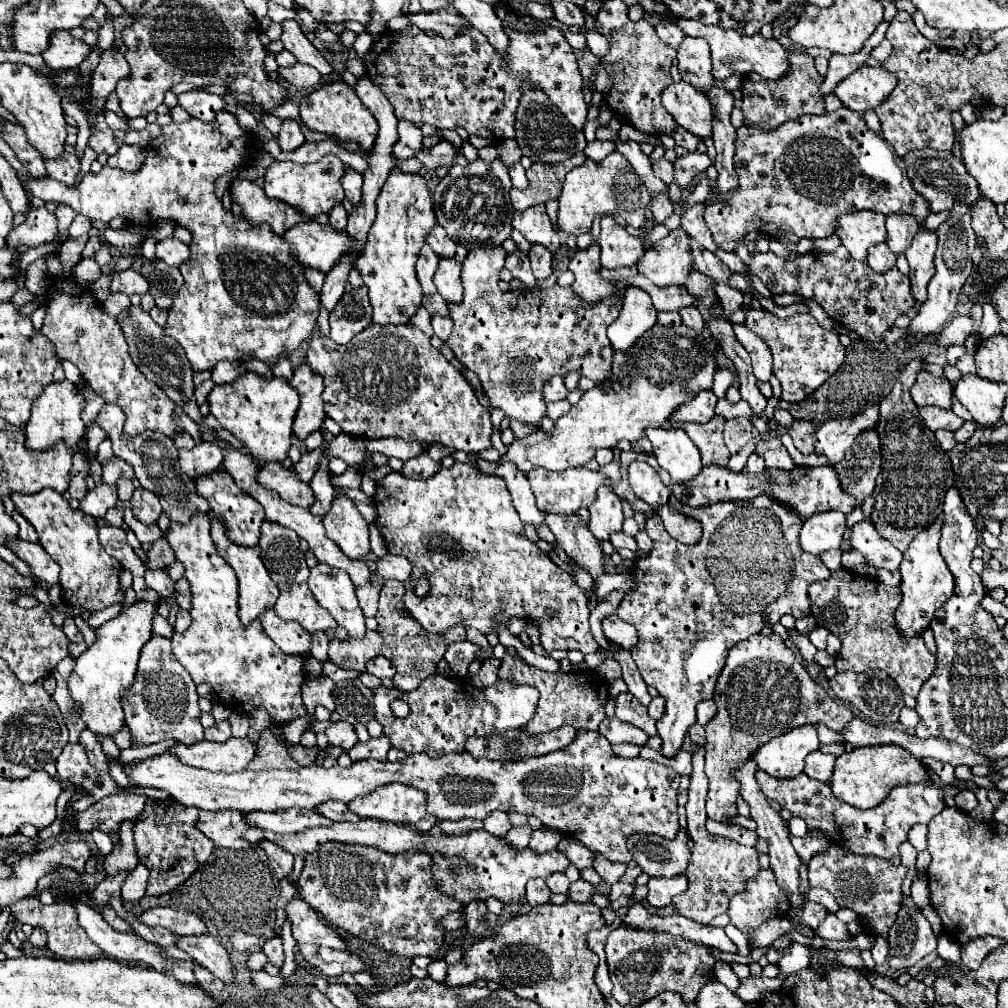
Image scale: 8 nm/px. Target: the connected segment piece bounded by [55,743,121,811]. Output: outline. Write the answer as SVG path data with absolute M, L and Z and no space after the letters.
M69 743L63 749L63 753L57 757L55 765L57 765L57 777L61 783L83 787L93 793L91 797L75 802L73 807L77 811L84 811L99 799L113 795L121 789L111 779L111 775L107 775L107 771L99 771L89 763L85 747L81 743L75 743L75 745Z

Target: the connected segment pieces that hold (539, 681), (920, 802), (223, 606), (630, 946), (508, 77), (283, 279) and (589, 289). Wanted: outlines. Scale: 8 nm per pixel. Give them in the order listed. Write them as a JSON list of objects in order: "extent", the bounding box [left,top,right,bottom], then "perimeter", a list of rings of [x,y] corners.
[{"extent":[499,655,609,735],"perimeter":[[[505,655],[501,669],[499,669],[499,679],[507,679],[519,685],[535,685],[539,689],[541,697],[539,697],[537,713],[525,725],[525,729],[533,735],[549,733],[563,725],[571,725],[583,731],[597,731],[599,723],[605,719],[605,703],[607,703],[609,693],[607,693],[607,681],[597,671],[585,669],[577,673],[563,673],[563,671],[547,673],[547,671],[527,665],[521,657]]]},{"extent":[757,771,943,865],"perimeter":[[[757,771],[757,783],[763,789],[763,793],[769,799],[779,801],[783,809],[789,809],[793,815],[799,815],[807,821],[809,829],[819,829],[827,833],[833,841],[839,841],[841,847],[853,851],[855,855],[873,855],[881,857],[885,861],[891,861],[891,865],[899,865],[899,843],[907,841],[907,831],[915,823],[929,823],[931,817],[943,811],[943,791],[939,783],[935,781],[921,781],[915,785],[901,785],[891,789],[887,801],[879,803],[873,809],[859,811],[855,807],[849,807],[847,803],[835,799],[827,783],[819,783],[805,773],[793,779],[775,779],[769,777],[763,771]]]},{"extent":[165,515,305,727],"perimeter":[[[195,515],[187,525],[171,523],[165,537],[177,559],[183,561],[185,577],[193,593],[193,623],[185,633],[175,633],[171,643],[173,655],[189,671],[195,685],[209,683],[219,699],[237,713],[249,715],[257,707],[265,709],[277,727],[303,717],[301,683],[305,681],[305,655],[283,653],[263,631],[261,621],[251,621],[251,625],[239,621],[237,577],[211,541],[209,515]]]},{"extent":[605,929,715,1007],"perimeter":[[[615,929],[611,931],[611,935],[607,937],[605,941],[605,955],[607,955],[607,965],[609,965],[609,977],[611,977],[611,983],[613,983],[613,991],[611,991],[611,997],[621,1005],[635,1005],[639,1007],[641,1003],[645,1003],[647,999],[655,997],[657,993],[663,993],[663,991],[675,991],[683,997],[685,1003],[691,1003],[697,999],[699,995],[699,989],[707,983],[707,981],[713,981],[715,975],[713,975],[713,965],[715,965],[715,959],[709,955],[709,949],[705,945],[697,945],[693,941],[687,941],[687,939],[681,939],[681,937],[673,937],[673,935],[667,935],[667,933],[653,933],[653,931],[633,931],[633,929]]]},{"extent":[365,29,588,141],"perimeter":[[[421,29],[383,33],[369,55],[365,67],[369,79],[383,89],[395,109],[397,119],[407,119],[421,127],[429,123],[437,129],[463,127],[471,135],[499,141],[501,137],[515,137],[515,111],[521,97],[521,79],[531,79],[551,99],[551,103],[567,117],[575,129],[583,129],[587,121],[588,105],[582,92],[583,77],[579,73],[577,57],[559,29],[545,29],[541,33],[519,33],[507,29],[509,55],[507,59],[489,45],[483,33],[469,29],[455,39],[429,37]]]},{"extent":[25,111,319,373],"perimeter":[[[223,111],[213,123],[189,119],[187,123],[165,125],[161,135],[147,145],[147,159],[137,173],[105,165],[101,173],[87,173],[79,187],[65,187],[51,177],[25,183],[35,197],[67,203],[75,213],[83,213],[89,219],[109,223],[113,217],[123,217],[133,225],[147,225],[147,217],[151,221],[173,219],[177,225],[191,229],[191,257],[179,267],[183,287],[169,309],[165,333],[185,349],[195,373],[209,371],[219,361],[247,361],[251,357],[275,365],[283,351],[295,351],[313,333],[319,315],[319,293],[307,283],[303,273],[305,265],[299,265],[299,261],[291,257],[291,245],[275,235],[269,225],[255,225],[243,217],[235,217],[215,195],[215,181],[223,173],[247,165],[247,143],[251,139],[253,137],[237,123],[237,117]]]},{"extent":[569,243,615,303],"perimeter":[[[591,243],[585,251],[577,251],[571,257],[569,271],[575,275],[571,289],[585,303],[599,303],[615,293],[615,283],[603,279],[599,267],[599,243]]]}]

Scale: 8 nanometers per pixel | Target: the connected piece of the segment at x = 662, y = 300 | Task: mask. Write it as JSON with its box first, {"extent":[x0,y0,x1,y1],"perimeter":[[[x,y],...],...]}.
{"extent":[617,275,695,311],"perimeter":[[[635,275],[635,277],[629,277],[629,279],[625,279],[625,281],[617,281],[619,293],[623,293],[629,283],[645,289],[645,291],[651,295],[653,303],[657,305],[657,311],[679,311],[679,309],[683,309],[683,307],[687,307],[687,305],[695,305],[695,297],[693,297],[683,285],[657,287],[657,285],[653,285],[647,277]]]}

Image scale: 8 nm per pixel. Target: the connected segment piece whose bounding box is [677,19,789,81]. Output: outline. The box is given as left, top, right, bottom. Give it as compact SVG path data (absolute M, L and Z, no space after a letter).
M679 19L677 25L683 29L685 35L701 37L709 43L713 63L715 63L715 73L713 75L719 81L727 79L731 75L747 75L751 71L759 73L761 77L765 77L769 81L775 81L789 71L787 49L775 39L765 39L761 33L755 33L755 35L749 37L749 35L737 33L735 29L723 29L719 25L703 25L701 21L685 21L685 19Z

